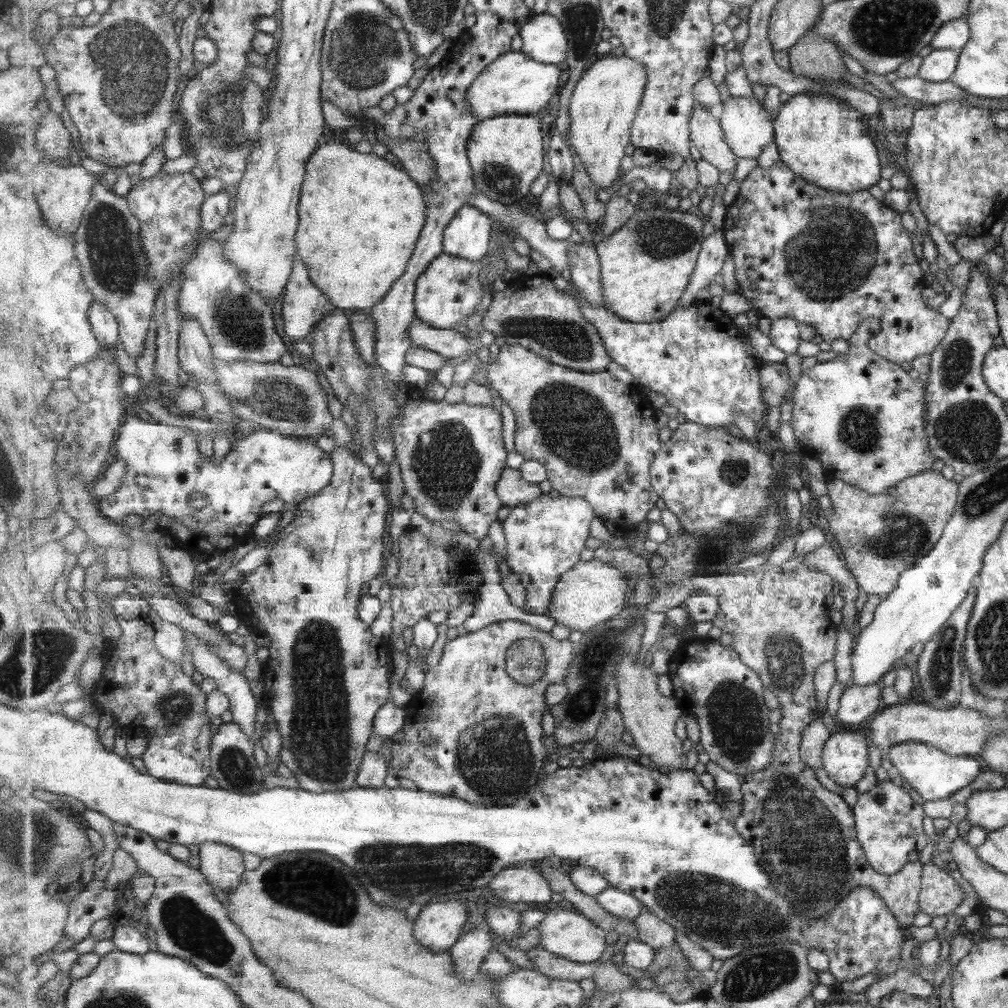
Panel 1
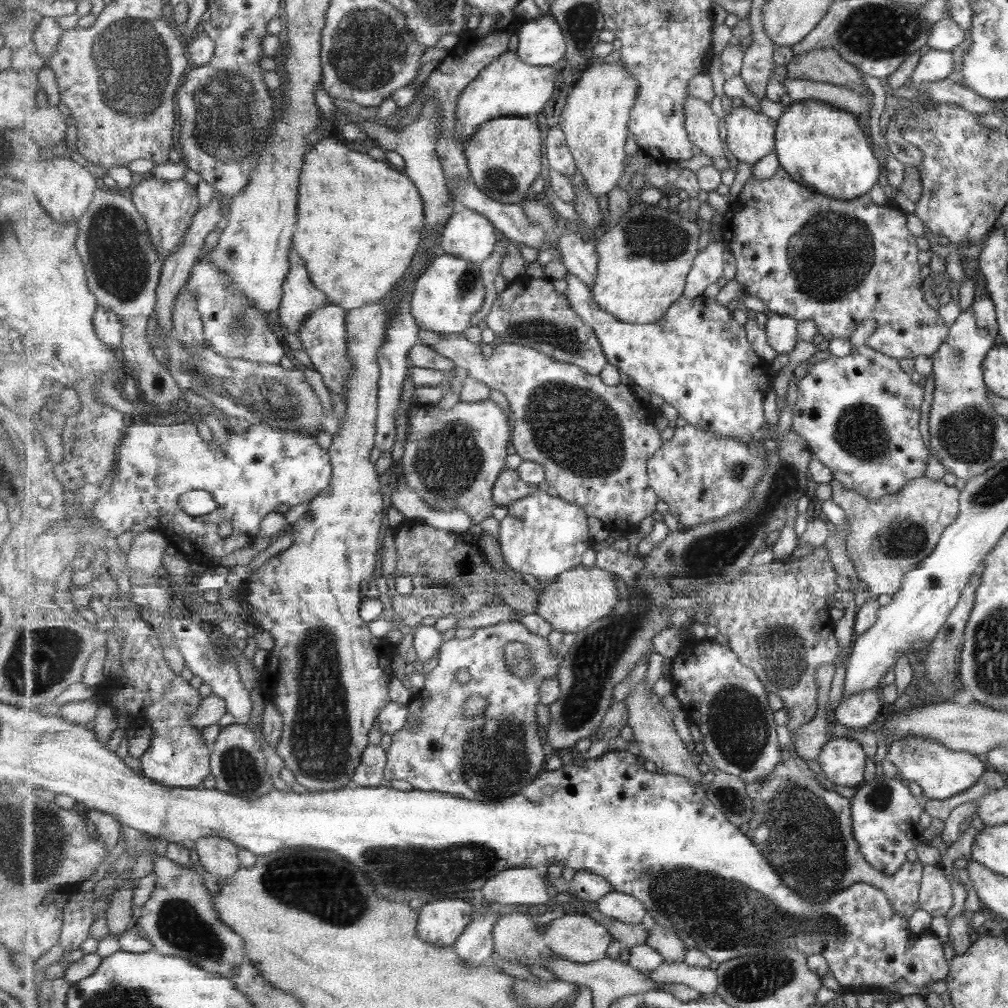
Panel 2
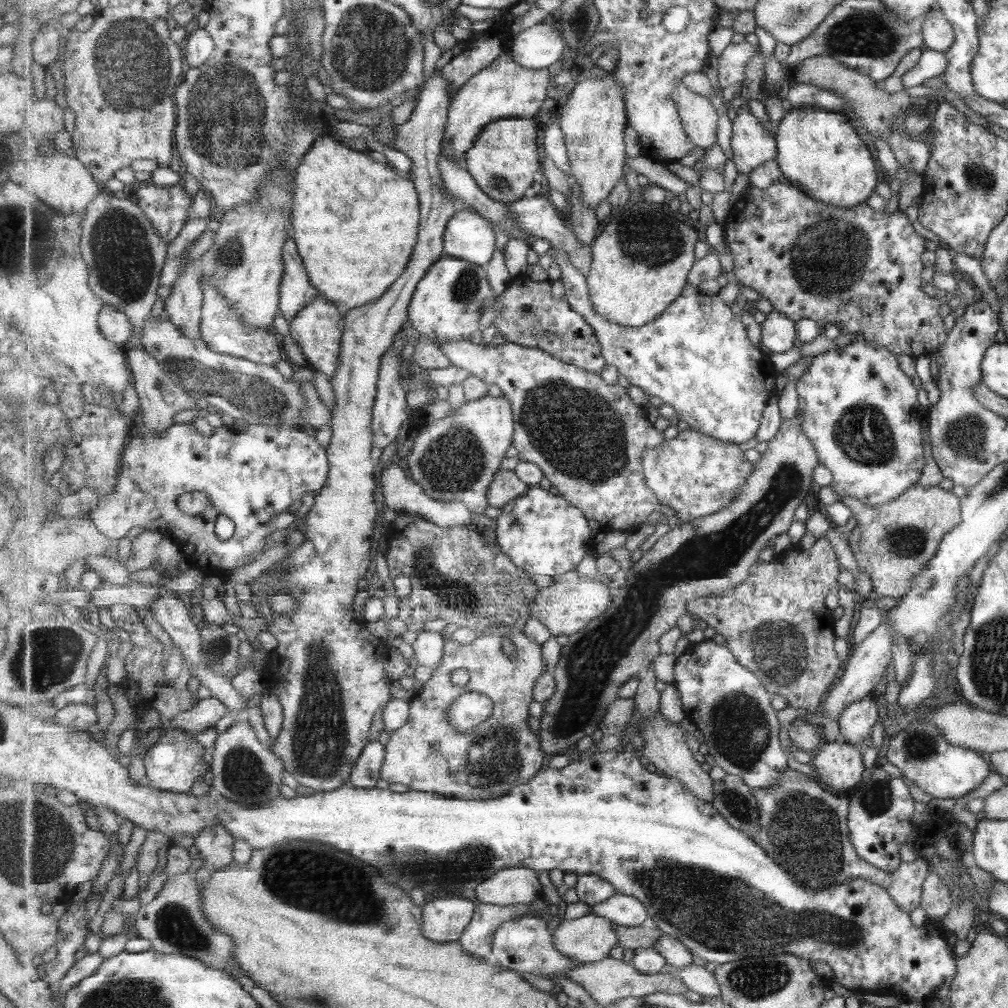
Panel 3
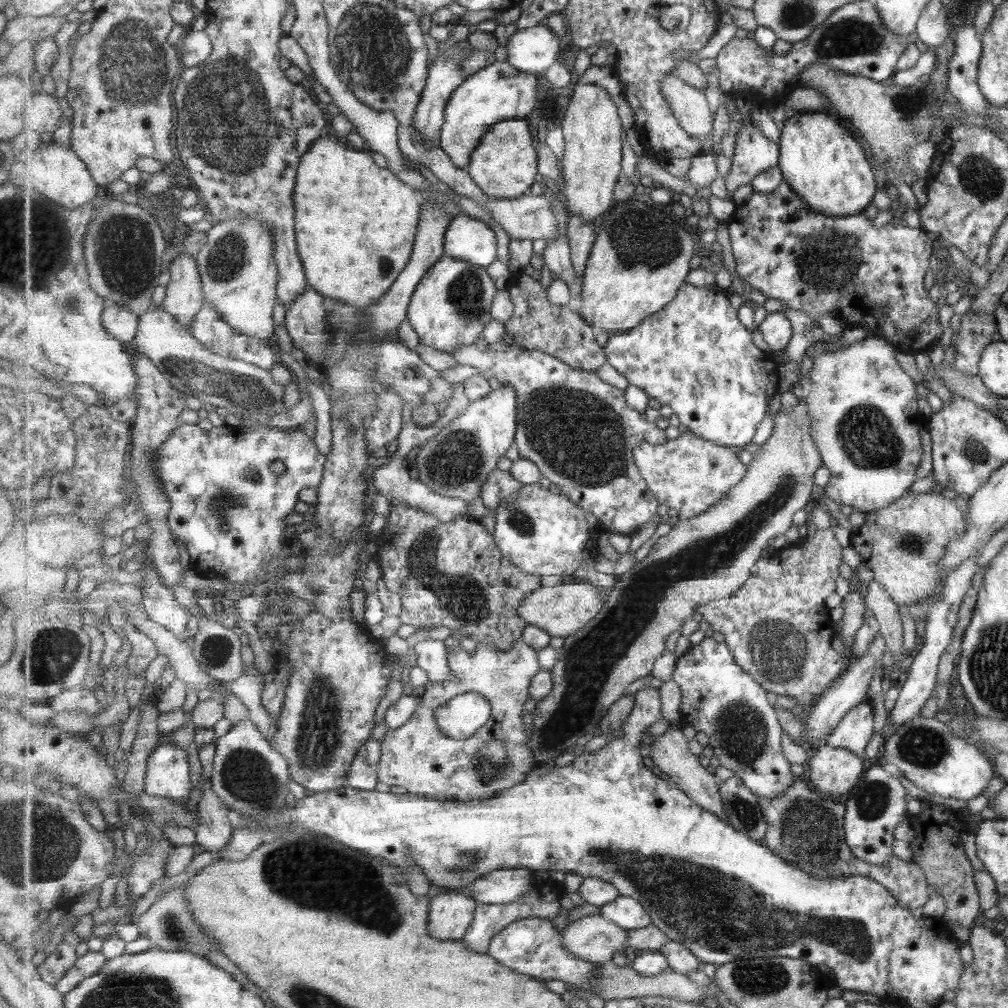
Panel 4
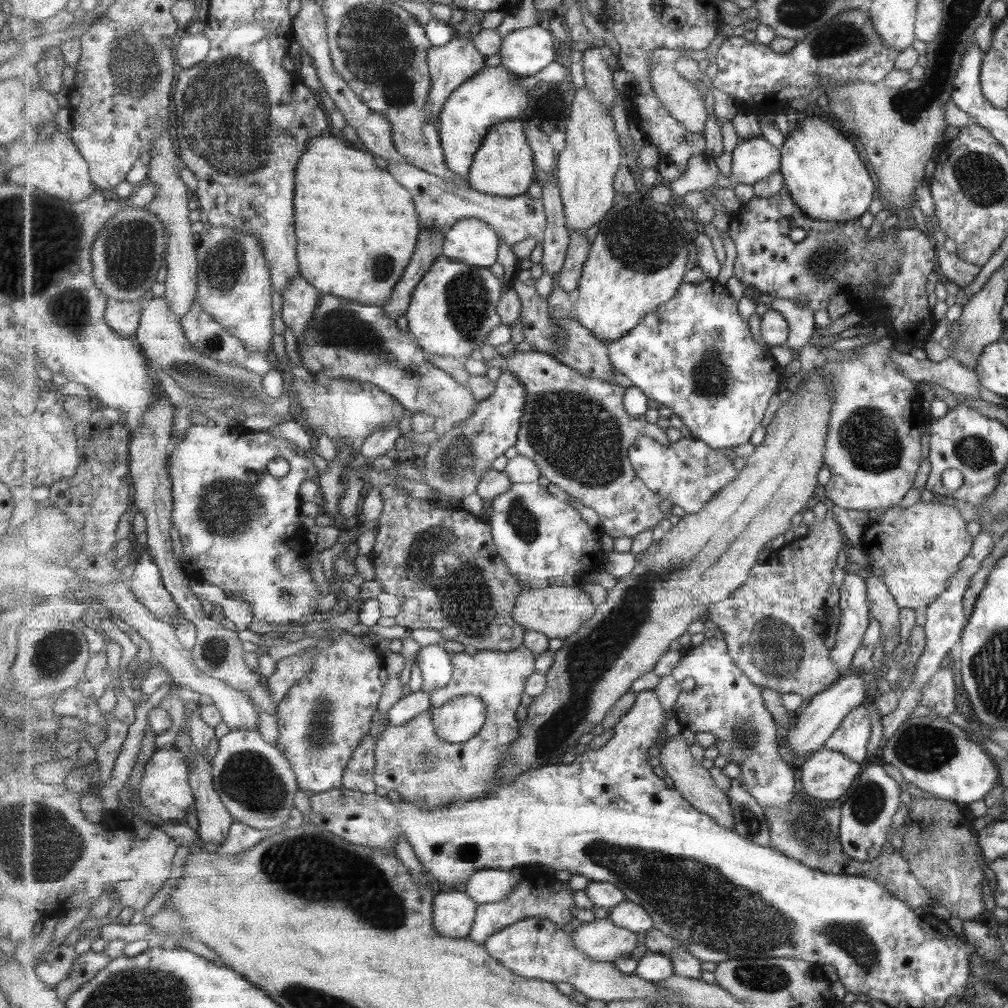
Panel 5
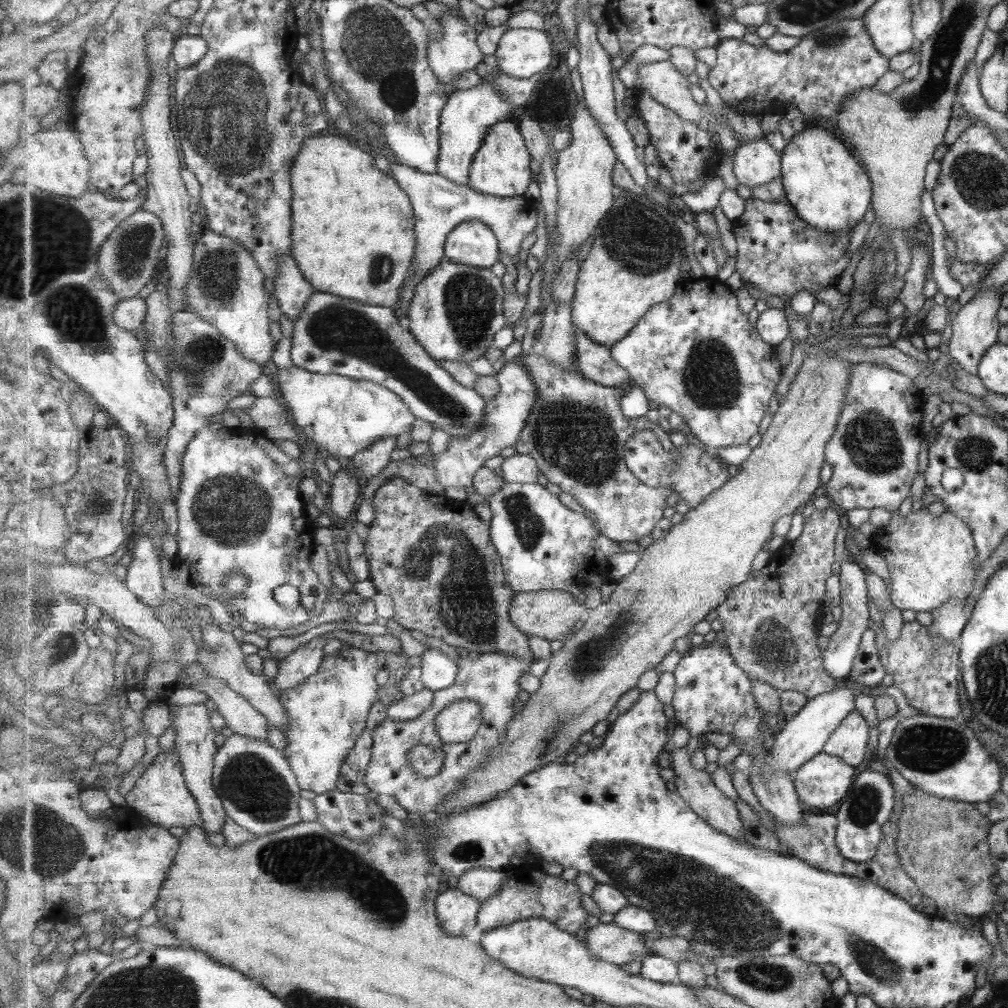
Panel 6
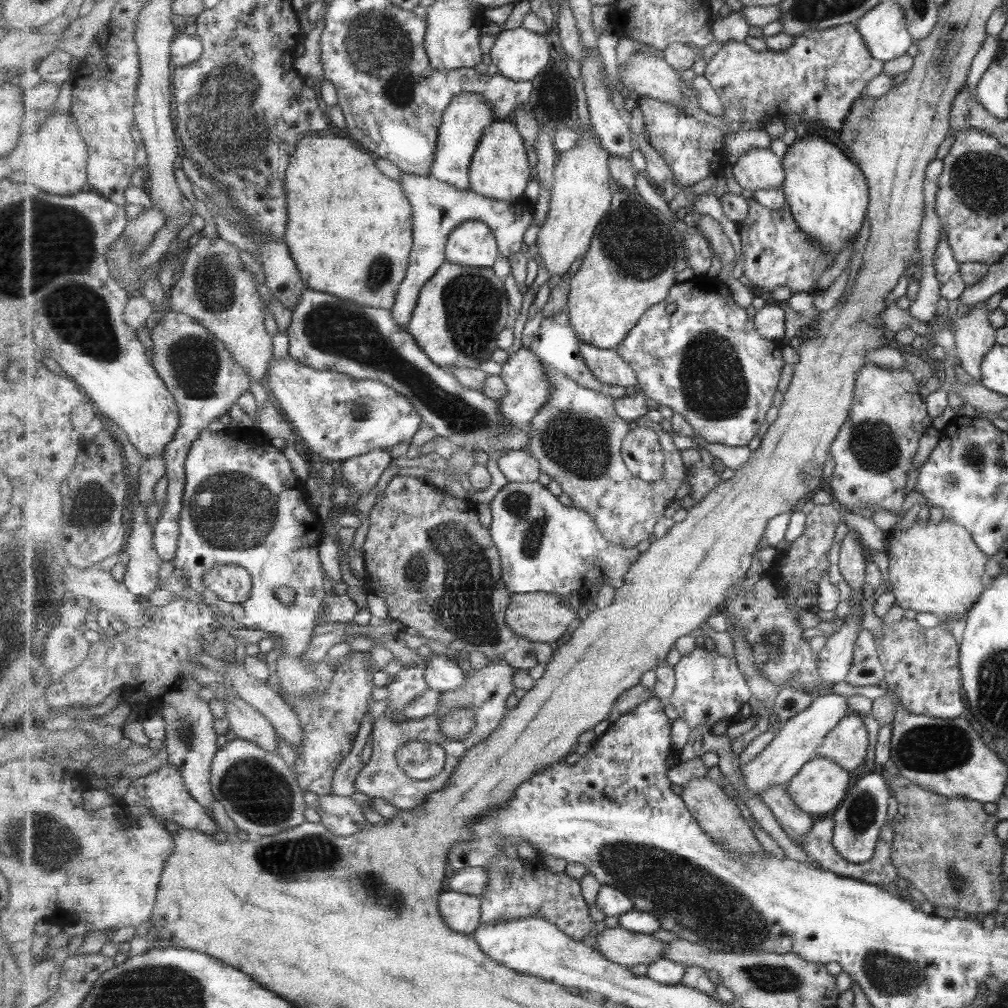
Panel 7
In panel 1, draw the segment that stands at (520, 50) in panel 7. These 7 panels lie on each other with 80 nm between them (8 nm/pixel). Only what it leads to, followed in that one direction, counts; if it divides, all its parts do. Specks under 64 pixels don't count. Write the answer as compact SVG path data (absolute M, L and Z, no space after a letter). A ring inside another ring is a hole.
M534 14L522 28L521 52L535 62L556 65L566 61L570 50L570 38L560 18L554 14Z

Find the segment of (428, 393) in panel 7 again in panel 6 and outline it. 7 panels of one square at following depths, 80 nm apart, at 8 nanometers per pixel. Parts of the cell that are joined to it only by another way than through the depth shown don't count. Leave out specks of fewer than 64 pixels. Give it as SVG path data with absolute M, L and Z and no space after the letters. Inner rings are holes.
M316 291L316 293L310 298L307 308L303 311L301 318L295 322L293 328L293 338L291 345L291 360L293 365L317 374L331 375L339 374L344 377L357 378L360 381L371 381L379 383L381 386L386 386L389 390L395 391L403 402L410 408L411 413L415 415L417 419L425 420L429 422L435 430L445 430L449 434L450 438L467 438L469 434L475 434L477 430L483 428L483 419L487 418L487 402L483 399L483 396L479 395L478 390L471 387L463 386L450 371L445 370L442 365L436 361L428 352L426 347L418 341L418 338L406 327L404 321L397 319L395 316L395 308L386 306L371 306L367 303L361 303L359 301L340 297L331 293L325 293Z

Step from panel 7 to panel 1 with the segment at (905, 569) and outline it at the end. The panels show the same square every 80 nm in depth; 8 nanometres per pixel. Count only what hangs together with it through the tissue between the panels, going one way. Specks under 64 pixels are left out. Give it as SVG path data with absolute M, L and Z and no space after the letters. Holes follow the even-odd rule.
M925 470L921 474L905 478L897 486L879 494L867 494L867 491L849 486L839 479L827 480L825 483L826 494L831 503L830 512L826 515L828 536L837 542L847 570L854 576L858 590L866 595L890 593L897 585L898 574L903 572L903 568L928 554L942 537L946 522L950 520L953 507L957 504L958 484L945 480L940 473L933 470Z

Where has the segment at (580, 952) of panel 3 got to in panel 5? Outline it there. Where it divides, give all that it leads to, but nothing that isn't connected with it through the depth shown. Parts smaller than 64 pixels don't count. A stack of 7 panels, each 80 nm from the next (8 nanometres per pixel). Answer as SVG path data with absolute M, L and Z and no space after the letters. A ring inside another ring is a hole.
M609 917L577 924L570 932L575 947L595 962L614 963L617 958L629 959L642 939L640 933L615 926Z

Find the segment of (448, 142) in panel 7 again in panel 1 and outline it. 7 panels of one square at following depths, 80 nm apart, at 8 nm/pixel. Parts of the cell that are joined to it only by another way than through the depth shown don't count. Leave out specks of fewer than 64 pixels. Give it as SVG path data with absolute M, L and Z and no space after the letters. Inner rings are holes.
M509 52L493 62L471 85L468 101L480 120L499 115L537 116L559 90L561 70L555 65L535 62L523 52Z

